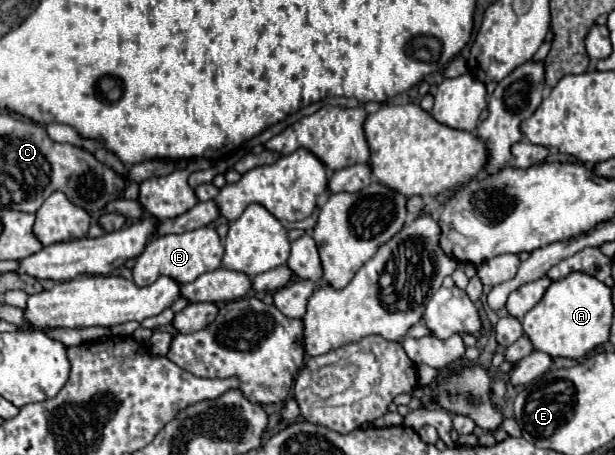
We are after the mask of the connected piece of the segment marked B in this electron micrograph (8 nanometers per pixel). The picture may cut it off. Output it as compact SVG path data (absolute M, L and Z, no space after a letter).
M210 226L190 230L184 234L168 234L162 238L152 238L146 244L144 252L136 258L136 264L132 268L132 278L136 286L148 286L160 276L168 276L176 280L178 284L186 284L186 282L196 280L204 272L212 272L220 268L222 254L224 254L222 240L218 238L216 230Z

